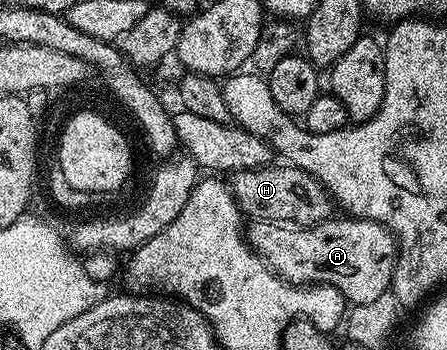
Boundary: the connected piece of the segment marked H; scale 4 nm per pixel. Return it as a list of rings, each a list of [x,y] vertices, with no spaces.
[[[276,165],[238,170],[231,175],[230,189],[241,215],[257,222],[282,222],[293,226],[317,226],[333,217],[334,203],[328,189],[313,174],[297,166]]]

